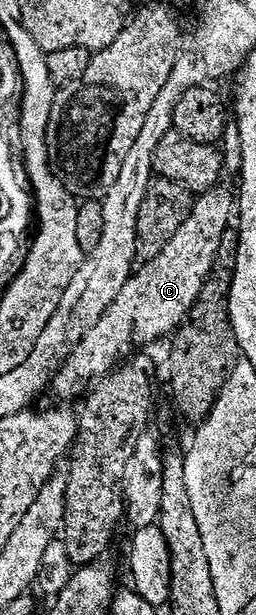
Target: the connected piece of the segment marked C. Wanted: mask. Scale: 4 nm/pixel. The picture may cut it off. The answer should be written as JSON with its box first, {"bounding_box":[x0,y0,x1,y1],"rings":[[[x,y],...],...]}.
{"bounding_box":[50,183,233,403],"rings":[[[220,183],[214,185],[212,189],[207,189],[198,194],[192,200],[189,215],[185,215],[185,223],[173,231],[173,239],[153,255],[153,259],[142,262],[132,272],[129,279],[125,279],[125,287],[117,291],[117,299],[105,307],[101,319],[85,331],[85,335],[79,341],[72,344],[71,349],[67,352],[67,358],[59,364],[58,371],[51,376],[50,392],[55,392],[60,397],[60,402],[71,403],[76,399],[82,398],[88,392],[89,386],[96,380],[110,373],[116,368],[117,362],[124,356],[123,352],[130,347],[134,341],[155,341],[158,337],[166,338],[174,333],[175,328],[183,321],[183,317],[193,307],[197,299],[197,291],[201,291],[201,283],[209,275],[209,267],[213,267],[213,255],[217,255],[217,243],[221,243],[221,231],[229,228],[230,219],[233,217],[233,193],[225,187],[226,184]]]}

